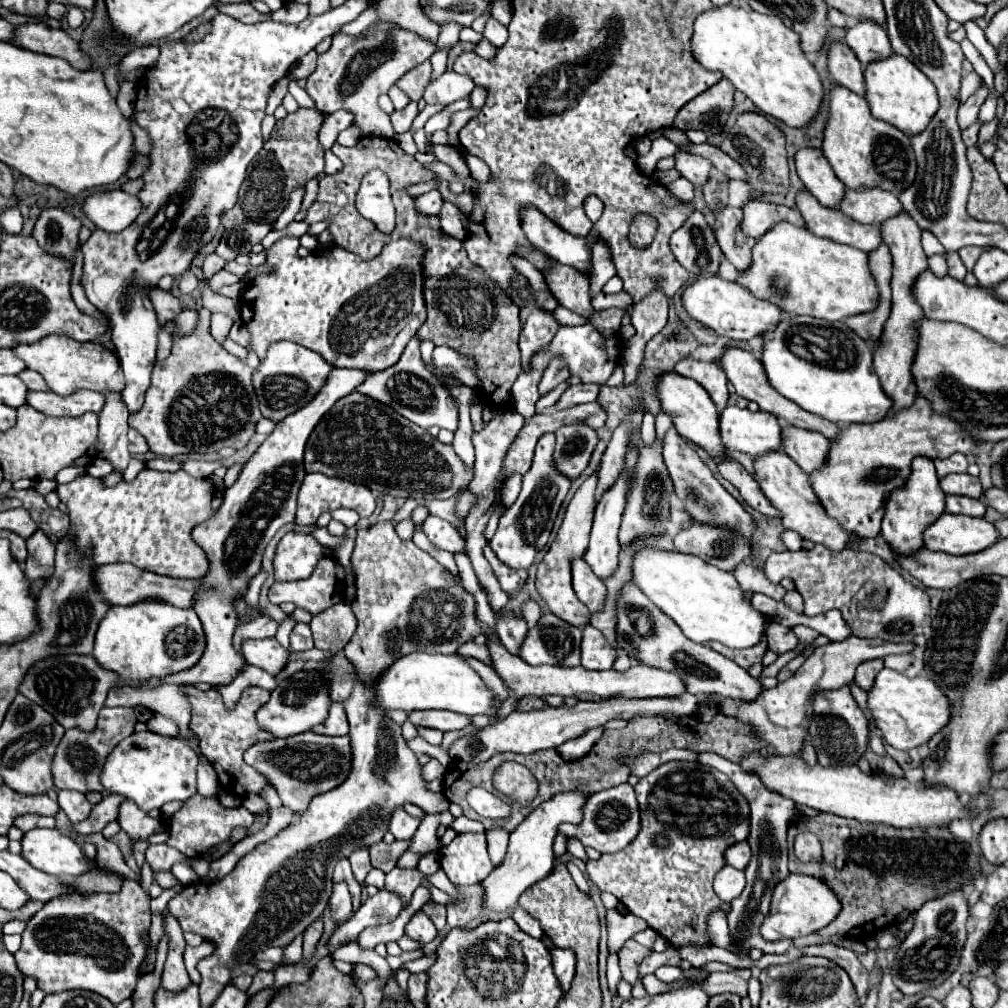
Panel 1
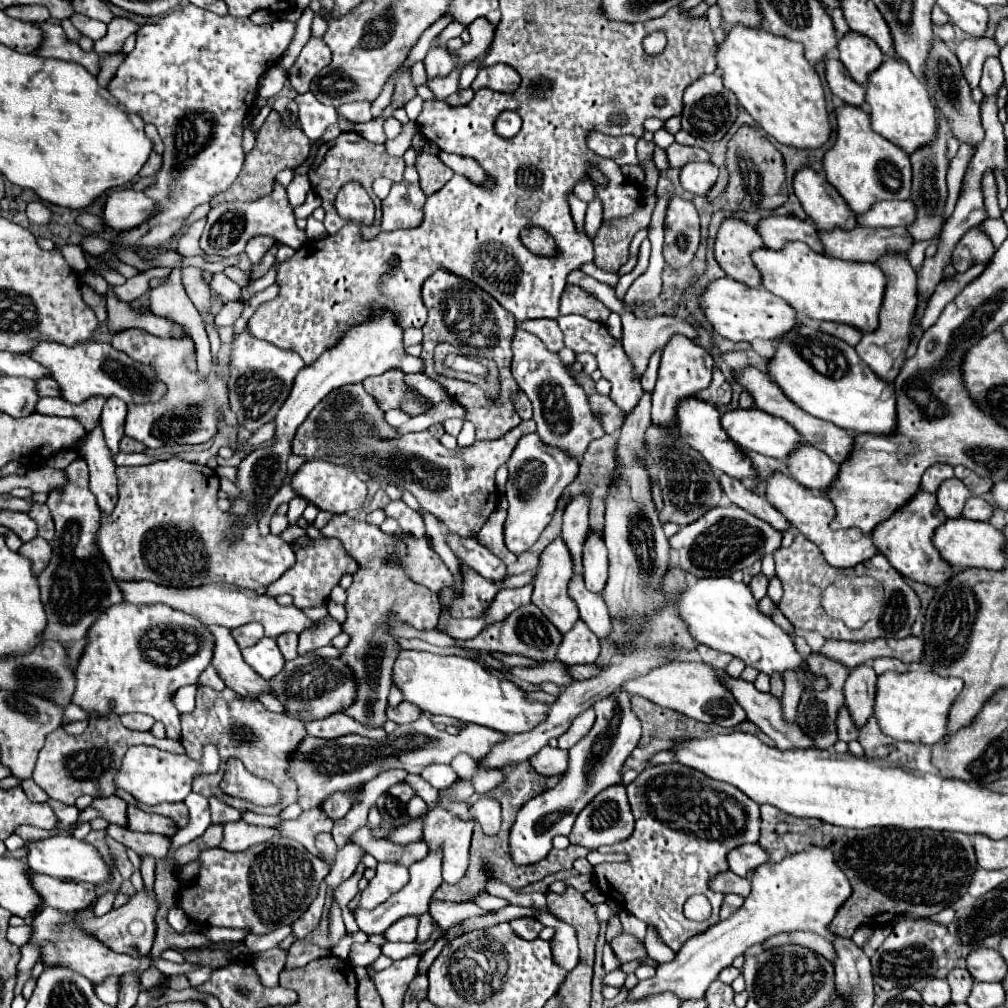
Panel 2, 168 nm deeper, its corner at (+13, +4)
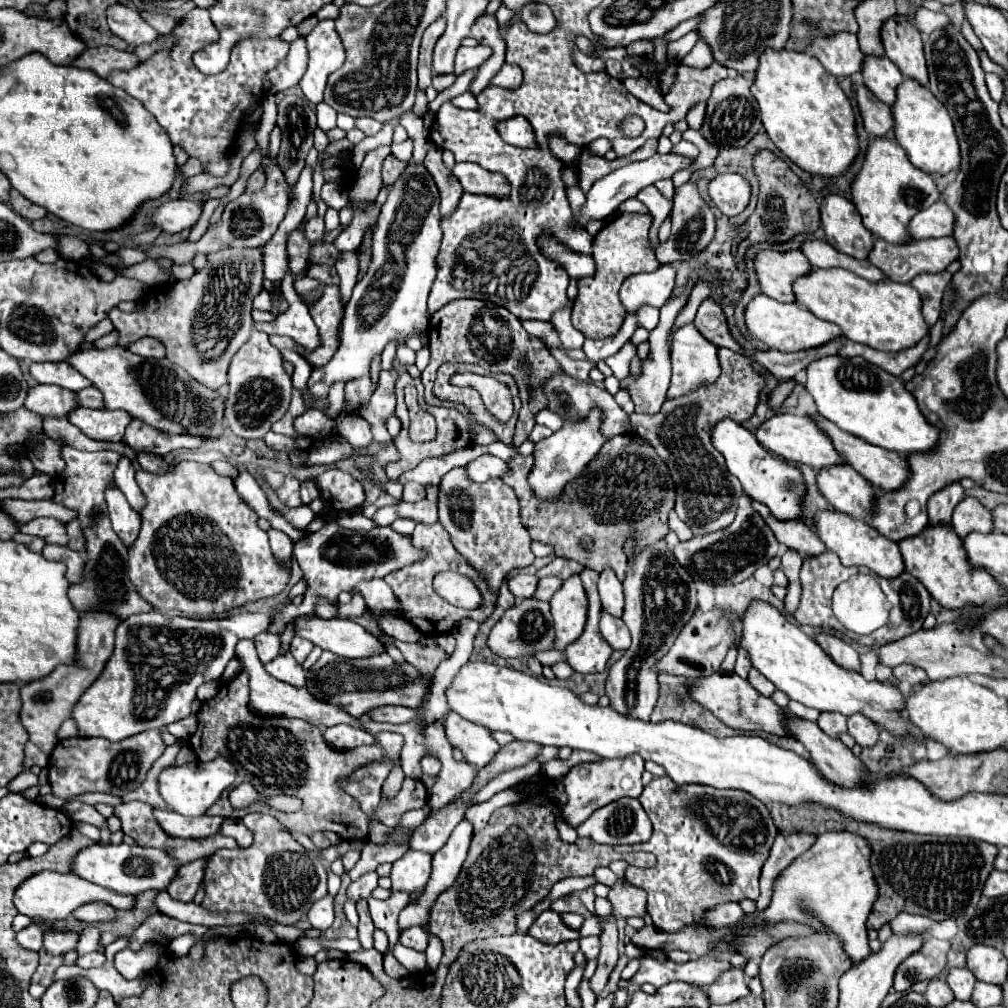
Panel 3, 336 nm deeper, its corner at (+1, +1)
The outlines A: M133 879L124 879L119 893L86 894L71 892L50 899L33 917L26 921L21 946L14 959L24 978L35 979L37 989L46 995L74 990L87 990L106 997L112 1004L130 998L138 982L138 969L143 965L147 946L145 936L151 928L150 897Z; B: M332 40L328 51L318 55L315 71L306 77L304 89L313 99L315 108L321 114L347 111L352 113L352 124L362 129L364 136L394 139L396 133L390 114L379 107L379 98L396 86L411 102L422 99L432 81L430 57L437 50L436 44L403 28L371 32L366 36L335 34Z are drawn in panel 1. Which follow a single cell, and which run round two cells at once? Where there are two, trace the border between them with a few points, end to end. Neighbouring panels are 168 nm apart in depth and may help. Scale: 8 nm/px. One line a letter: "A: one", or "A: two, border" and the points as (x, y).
A: one
B: two, border (429, 60), (425, 59), (409, 69), (395, 82), (396, 85)

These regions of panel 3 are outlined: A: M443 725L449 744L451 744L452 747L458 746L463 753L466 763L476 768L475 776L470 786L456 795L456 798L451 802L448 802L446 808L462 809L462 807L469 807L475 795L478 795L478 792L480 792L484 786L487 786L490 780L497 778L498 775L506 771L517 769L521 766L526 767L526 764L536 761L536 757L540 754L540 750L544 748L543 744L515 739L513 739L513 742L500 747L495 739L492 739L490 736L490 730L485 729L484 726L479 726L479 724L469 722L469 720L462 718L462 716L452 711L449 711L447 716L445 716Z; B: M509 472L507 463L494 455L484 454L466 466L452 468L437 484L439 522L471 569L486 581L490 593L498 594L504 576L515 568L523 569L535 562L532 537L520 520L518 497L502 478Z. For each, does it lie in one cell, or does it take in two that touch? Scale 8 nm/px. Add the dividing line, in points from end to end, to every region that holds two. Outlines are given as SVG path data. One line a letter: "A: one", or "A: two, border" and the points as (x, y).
A: two, border (500, 747), (488, 762), (476, 768)
B: two, border (465, 466), (467, 475), (475, 481), (482, 482), (490, 478), (501, 479)

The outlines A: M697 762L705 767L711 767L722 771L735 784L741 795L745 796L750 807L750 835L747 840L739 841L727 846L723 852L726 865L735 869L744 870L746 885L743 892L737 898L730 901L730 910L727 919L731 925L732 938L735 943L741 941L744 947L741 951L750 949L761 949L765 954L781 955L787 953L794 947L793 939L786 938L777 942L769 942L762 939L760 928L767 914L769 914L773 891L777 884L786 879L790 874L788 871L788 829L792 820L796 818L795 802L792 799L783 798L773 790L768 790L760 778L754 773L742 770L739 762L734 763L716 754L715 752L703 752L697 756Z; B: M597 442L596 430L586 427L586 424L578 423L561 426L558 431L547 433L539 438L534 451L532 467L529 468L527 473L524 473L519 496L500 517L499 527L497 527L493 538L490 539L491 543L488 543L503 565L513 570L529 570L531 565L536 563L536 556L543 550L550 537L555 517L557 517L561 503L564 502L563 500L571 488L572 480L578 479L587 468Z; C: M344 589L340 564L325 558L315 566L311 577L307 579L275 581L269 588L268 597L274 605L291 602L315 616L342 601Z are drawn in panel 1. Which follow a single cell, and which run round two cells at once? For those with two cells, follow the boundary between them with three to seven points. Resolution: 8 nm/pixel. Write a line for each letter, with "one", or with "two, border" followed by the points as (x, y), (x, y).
A: two, border (746, 840), (751, 854), (744, 869)
B: two, border (554, 432), (555, 443), (551, 456), (552, 465), (571, 480)
C: one

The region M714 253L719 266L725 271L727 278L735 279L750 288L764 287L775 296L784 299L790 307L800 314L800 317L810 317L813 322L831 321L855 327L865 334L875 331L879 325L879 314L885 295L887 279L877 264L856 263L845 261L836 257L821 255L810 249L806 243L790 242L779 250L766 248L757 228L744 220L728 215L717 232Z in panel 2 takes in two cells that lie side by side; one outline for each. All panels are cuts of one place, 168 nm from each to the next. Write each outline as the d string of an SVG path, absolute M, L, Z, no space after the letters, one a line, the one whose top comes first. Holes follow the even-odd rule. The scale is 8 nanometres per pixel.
M728 215L717 232L714 253L727 278L750 288L761 286L761 274L751 259L753 251L766 248L757 228Z
M802 242L786 243L779 250L759 248L751 259L761 274L761 286L784 299L800 317L850 325L862 334L877 329L887 285L886 275L877 264L821 255Z

